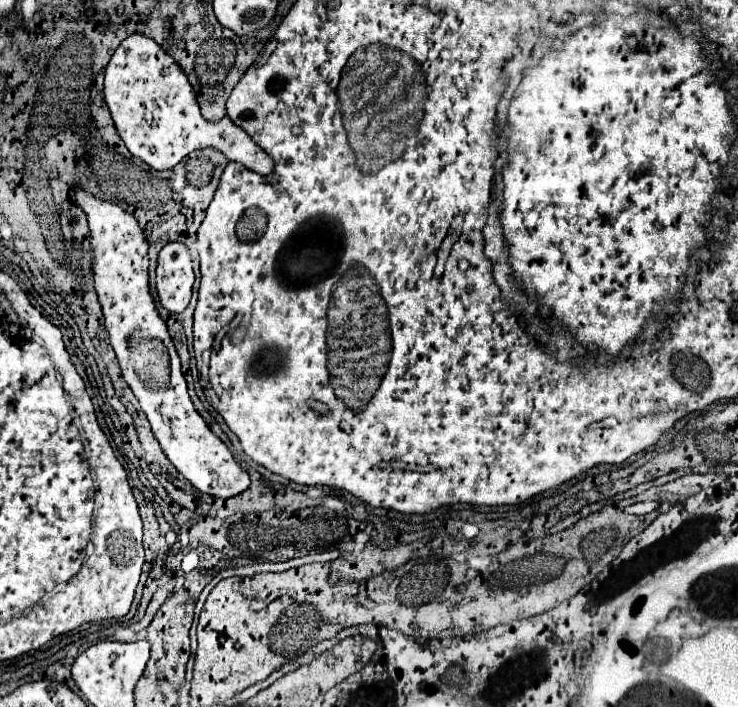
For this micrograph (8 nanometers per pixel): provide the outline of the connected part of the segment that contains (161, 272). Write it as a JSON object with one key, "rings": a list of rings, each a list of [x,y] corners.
{"rings":[[[168,243],[156,265],[156,293],[168,313],[182,313],[192,295],[192,261],[182,243]]]}

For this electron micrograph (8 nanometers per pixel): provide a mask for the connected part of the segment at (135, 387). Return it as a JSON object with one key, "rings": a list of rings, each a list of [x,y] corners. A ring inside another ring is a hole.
{"rings":[[[76,191],[76,199],[86,215],[90,215],[94,241],[94,287],[104,311],[104,325],[110,343],[116,351],[122,377],[140,401],[162,453],[200,493],[220,499],[240,495],[248,489],[250,477],[194,409],[186,391],[178,353],[168,335],[166,323],[154,309],[148,289],[148,243],[138,221],[118,205],[98,201],[84,191]]]}

